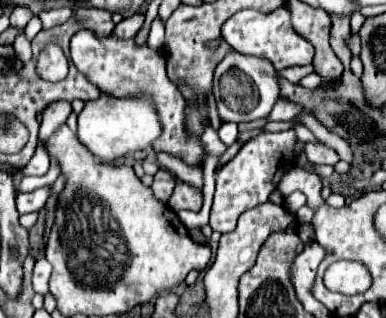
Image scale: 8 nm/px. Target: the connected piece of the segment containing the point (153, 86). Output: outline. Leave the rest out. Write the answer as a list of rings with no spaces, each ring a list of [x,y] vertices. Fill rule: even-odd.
[[[78,31],[72,41],[70,41],[70,55],[74,65],[88,75],[88,79],[98,85],[100,91],[108,95],[122,95],[122,97],[138,97],[148,93],[156,101],[156,109],[160,109],[160,119],[164,125],[164,133],[160,135],[160,141],[156,141],[154,149],[170,153],[174,157],[180,157],[186,165],[204,165],[206,151],[200,141],[200,137],[188,135],[188,125],[186,125],[186,101],[176,89],[176,85],[168,79],[166,75],[166,57],[152,51],[148,45],[136,47],[134,39],[116,39],[116,37],[106,37],[106,39],[96,39],[92,31]]]

